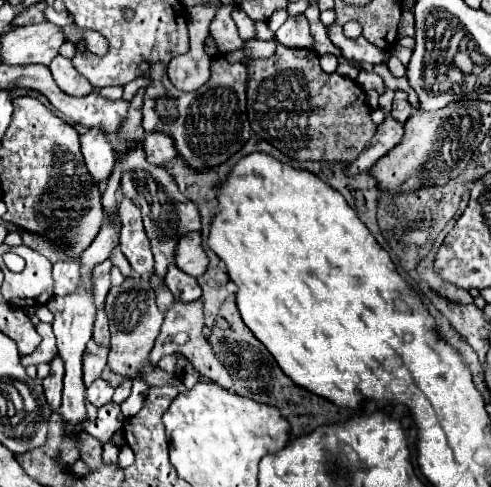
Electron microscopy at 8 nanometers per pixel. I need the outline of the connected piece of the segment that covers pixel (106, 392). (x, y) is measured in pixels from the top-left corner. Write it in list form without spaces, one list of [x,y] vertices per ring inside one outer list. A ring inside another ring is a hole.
[[[102,378],[94,380],[94,384],[88,388],[88,402],[96,408],[102,408],[104,404],[112,402],[112,394],[114,394],[114,388],[110,384],[106,384]]]

